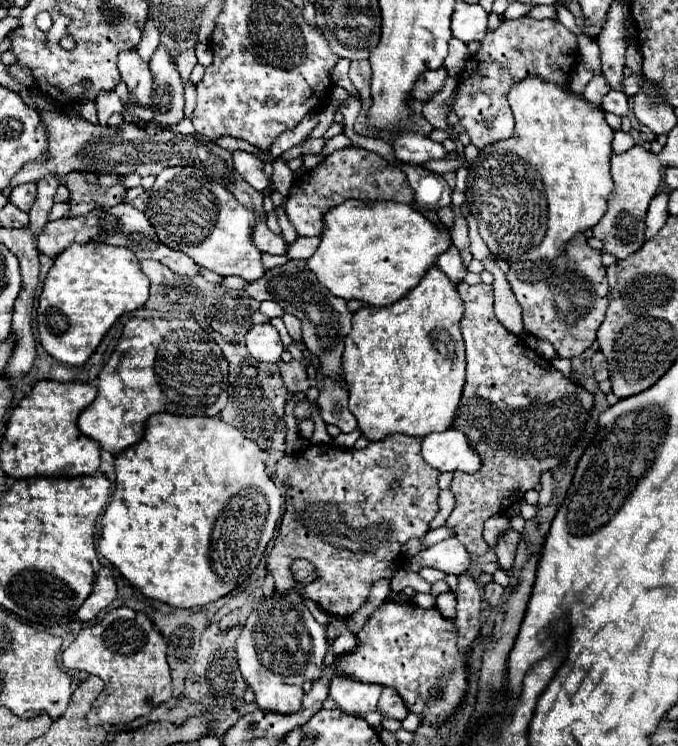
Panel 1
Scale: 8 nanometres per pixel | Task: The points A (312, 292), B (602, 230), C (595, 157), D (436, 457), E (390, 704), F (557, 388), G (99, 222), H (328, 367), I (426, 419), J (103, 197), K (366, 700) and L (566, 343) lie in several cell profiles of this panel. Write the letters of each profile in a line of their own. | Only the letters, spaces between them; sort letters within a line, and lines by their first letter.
A H
B
C
D
E
F
G
I
J
K
L

